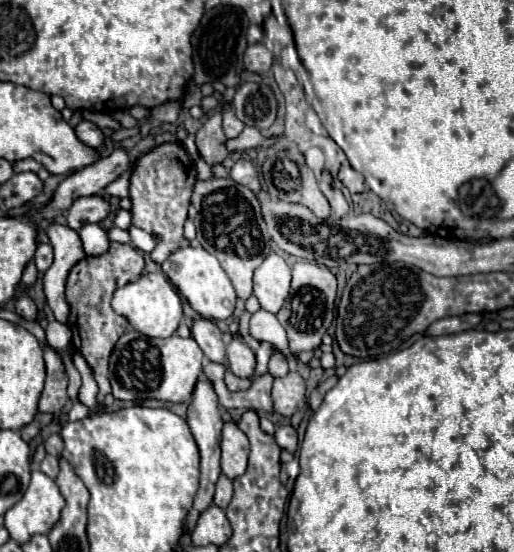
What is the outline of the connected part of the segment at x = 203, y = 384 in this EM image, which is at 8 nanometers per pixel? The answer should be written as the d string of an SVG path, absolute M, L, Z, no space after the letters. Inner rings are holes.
M201 377L195 385L195 391L193 391L193 397L191 397L191 403L189 403L189 409L187 409L187 423L191 427L191 433L197 441L197 447L201 451L201 483L199 483L199 491L195 495L195 501L193 501L193 507L191 511L187 513L187 519L185 519L185 531L191 533L195 529L195 523L199 519L199 515L213 505L213 493L215 493L215 483L221 475L221 429L223 429L223 421L221 421L221 415L219 415L219 403L217 403L217 395L211 387L211 383Z

